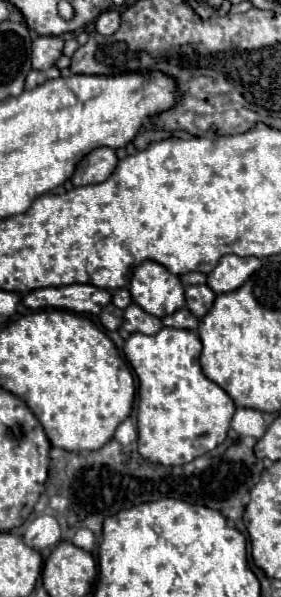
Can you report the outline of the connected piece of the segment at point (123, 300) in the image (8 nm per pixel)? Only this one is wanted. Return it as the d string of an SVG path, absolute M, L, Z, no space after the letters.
M119 288L119 290L115 290L111 302L117 304L117 308L125 310L125 308L131 304L131 294L129 294L129 290L127 290L127 288Z

